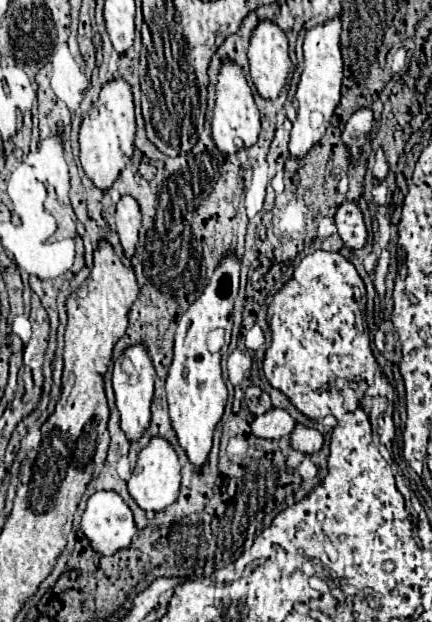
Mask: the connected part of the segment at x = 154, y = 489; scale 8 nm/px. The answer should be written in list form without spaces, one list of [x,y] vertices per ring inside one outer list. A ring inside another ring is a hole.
[[[153,436],[151,442],[139,452],[139,460],[137,466],[133,468],[131,478],[127,480],[127,492],[131,494],[131,498],[137,502],[137,506],[145,512],[161,512],[167,506],[171,506],[177,496],[179,496],[179,482],[181,482],[181,474],[179,474],[181,466],[177,460],[175,450],[169,446],[169,442],[161,436]]]

